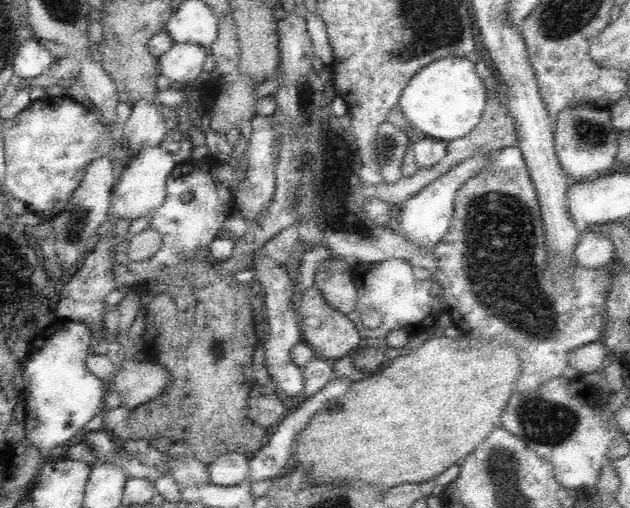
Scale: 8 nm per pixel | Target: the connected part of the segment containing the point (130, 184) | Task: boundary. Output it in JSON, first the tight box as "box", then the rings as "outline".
{"box":[109,145,176,222],"outline":[[[162,145],[146,148],[137,155],[132,155],[132,162],[122,171],[110,194],[109,214],[113,216],[114,221],[122,218],[132,222],[157,211],[165,201],[167,180],[176,166],[173,155]]]}

